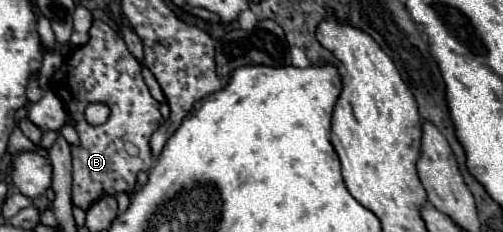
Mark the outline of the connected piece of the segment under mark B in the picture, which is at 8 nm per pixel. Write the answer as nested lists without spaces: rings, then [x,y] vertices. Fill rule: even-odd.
[[[98,19],[92,21],[88,35],[88,43],[72,49],[50,81],[50,89],[64,101],[80,137],[80,145],[72,145],[72,203],[84,211],[102,195],[116,197],[118,193],[130,195],[134,191],[138,171],[152,167],[148,141],[166,121],[160,113],[160,103],[150,95],[142,79],[140,63],[130,55],[124,39],[108,23]],[[94,101],[104,101],[112,111],[102,125],[90,125],[84,119],[86,105]]]

